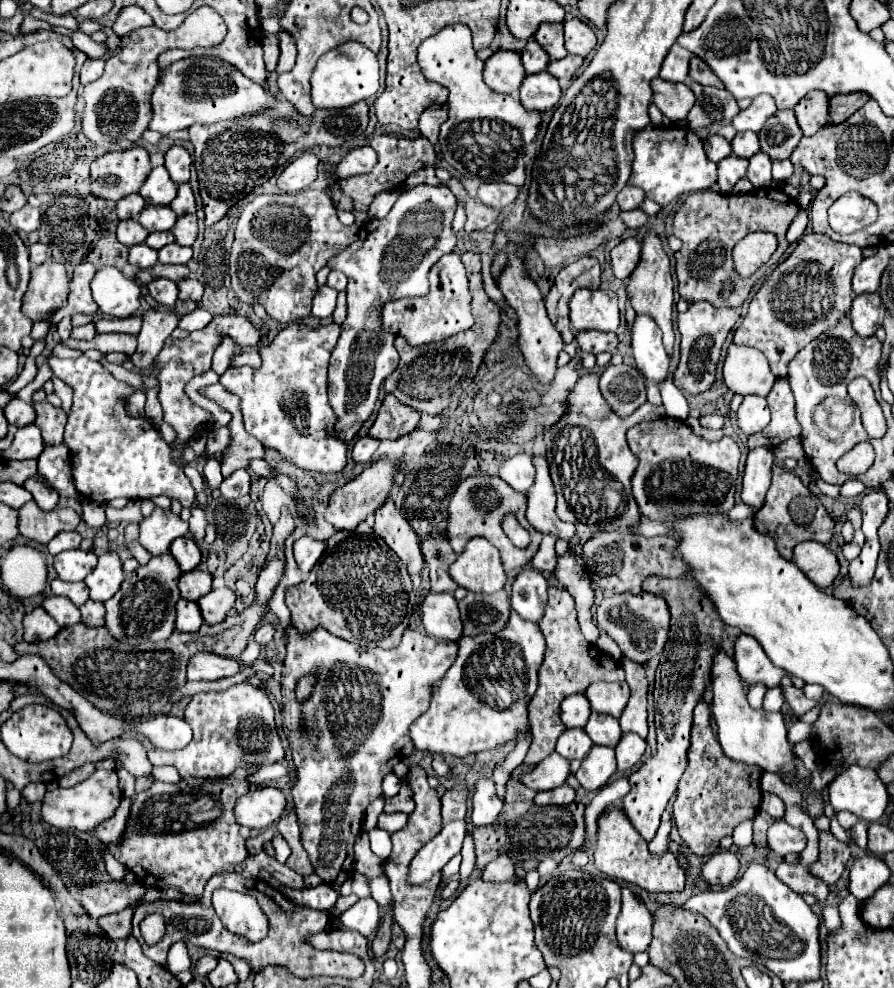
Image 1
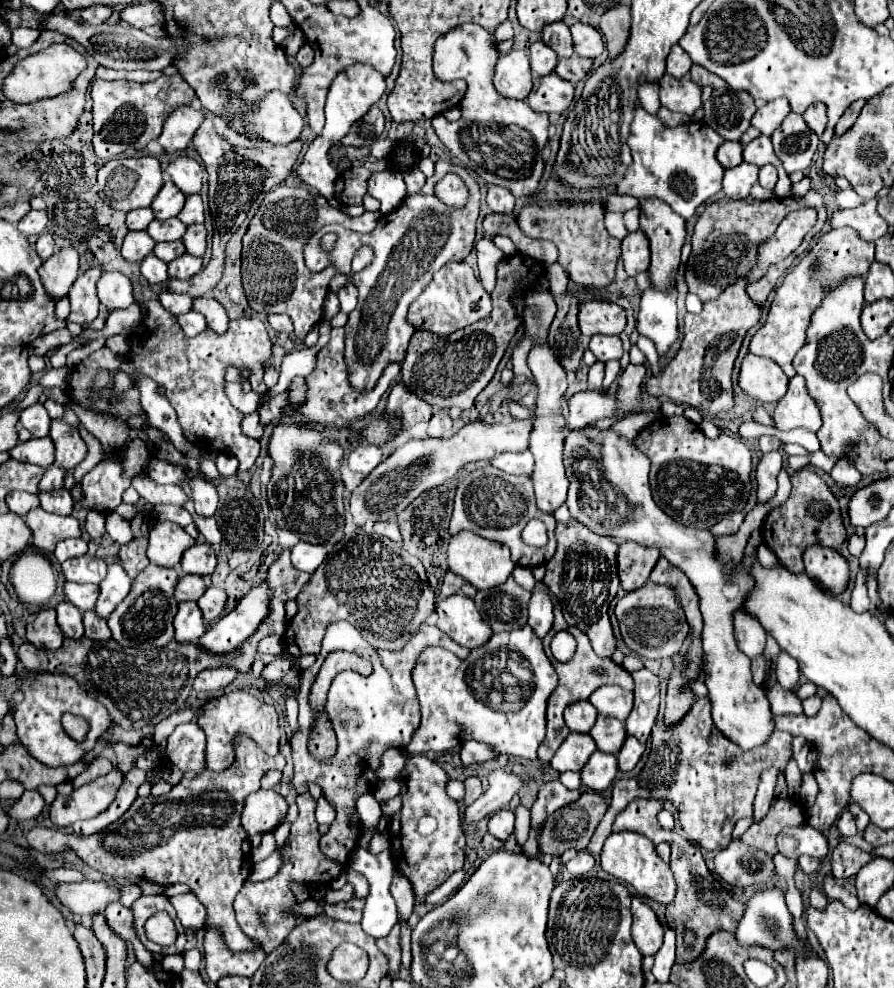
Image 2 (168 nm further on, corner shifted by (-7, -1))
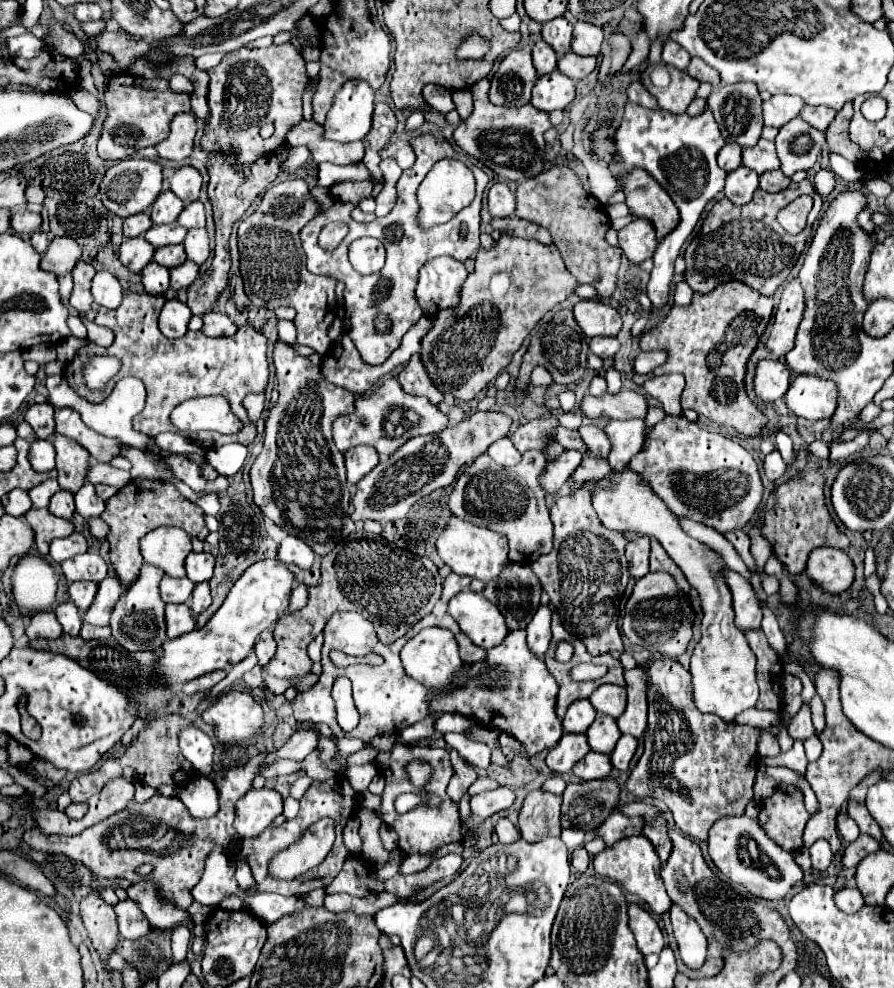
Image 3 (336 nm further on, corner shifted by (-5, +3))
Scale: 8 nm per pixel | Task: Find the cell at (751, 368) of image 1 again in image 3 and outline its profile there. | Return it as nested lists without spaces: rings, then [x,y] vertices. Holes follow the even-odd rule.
[[[761,359],[755,365],[755,377],[753,377],[755,395],[765,403],[781,399],[789,389],[789,377],[791,371],[787,369],[785,363],[777,359]]]

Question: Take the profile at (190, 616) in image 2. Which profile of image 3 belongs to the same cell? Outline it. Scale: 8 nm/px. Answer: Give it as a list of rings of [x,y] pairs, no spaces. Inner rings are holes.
[[[187,603],[181,605],[167,605],[165,607],[165,621],[167,621],[167,637],[175,639],[195,629],[195,617]]]

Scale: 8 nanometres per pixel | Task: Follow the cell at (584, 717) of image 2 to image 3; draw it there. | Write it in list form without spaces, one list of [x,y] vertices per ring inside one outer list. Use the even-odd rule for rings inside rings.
[[[577,699],[569,705],[565,713],[563,729],[567,733],[585,733],[593,721],[595,721],[593,705],[587,699]]]

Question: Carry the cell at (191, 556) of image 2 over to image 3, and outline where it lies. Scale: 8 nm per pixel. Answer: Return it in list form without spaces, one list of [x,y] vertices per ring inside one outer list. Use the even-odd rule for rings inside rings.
[[[191,551],[187,561],[185,561],[185,569],[187,569],[187,577],[195,583],[201,581],[209,581],[213,577],[213,565],[215,565],[215,557],[207,551],[195,553]]]

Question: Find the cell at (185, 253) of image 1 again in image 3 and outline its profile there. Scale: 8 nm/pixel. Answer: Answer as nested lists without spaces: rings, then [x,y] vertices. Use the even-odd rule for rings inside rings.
[[[185,261],[183,265],[177,265],[171,269],[171,287],[173,289],[187,289],[197,279],[199,265],[193,261]]]

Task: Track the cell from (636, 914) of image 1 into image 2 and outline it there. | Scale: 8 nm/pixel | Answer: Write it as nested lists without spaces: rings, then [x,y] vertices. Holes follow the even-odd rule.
[[[633,897],[631,911],[633,911],[631,933],[633,933],[633,941],[635,941],[637,949],[643,955],[655,955],[663,943],[663,933],[665,933],[657,915],[639,897]]]

